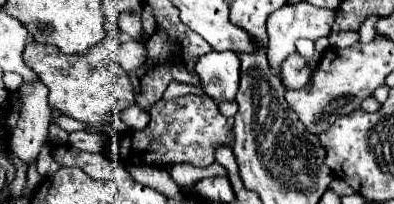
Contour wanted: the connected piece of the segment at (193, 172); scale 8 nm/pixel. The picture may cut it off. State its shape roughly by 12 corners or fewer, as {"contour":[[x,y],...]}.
{"contour":[[193,164],[165,168],[179,186],[193,186],[201,178],[223,176],[217,164],[197,168]]}

